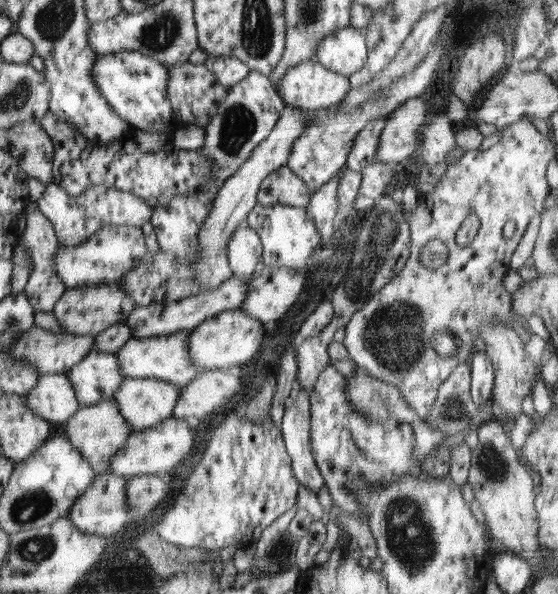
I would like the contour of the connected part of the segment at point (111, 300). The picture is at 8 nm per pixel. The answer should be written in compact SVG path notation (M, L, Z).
M118 283L85 285L83 287L67 288L63 296L56 302L51 315L57 318L59 329L72 335L97 336L112 324L124 321L133 312L136 302L126 293Z

